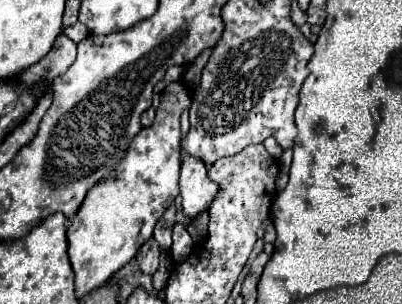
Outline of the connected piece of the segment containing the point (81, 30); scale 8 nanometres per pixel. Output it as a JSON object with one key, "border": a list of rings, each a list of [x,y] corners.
{"border":[[[77,22],[77,24],[73,24],[73,26],[67,26],[63,32],[65,32],[73,42],[81,42],[81,40],[89,34],[87,26],[85,26],[85,24],[81,24],[81,22]]]}

